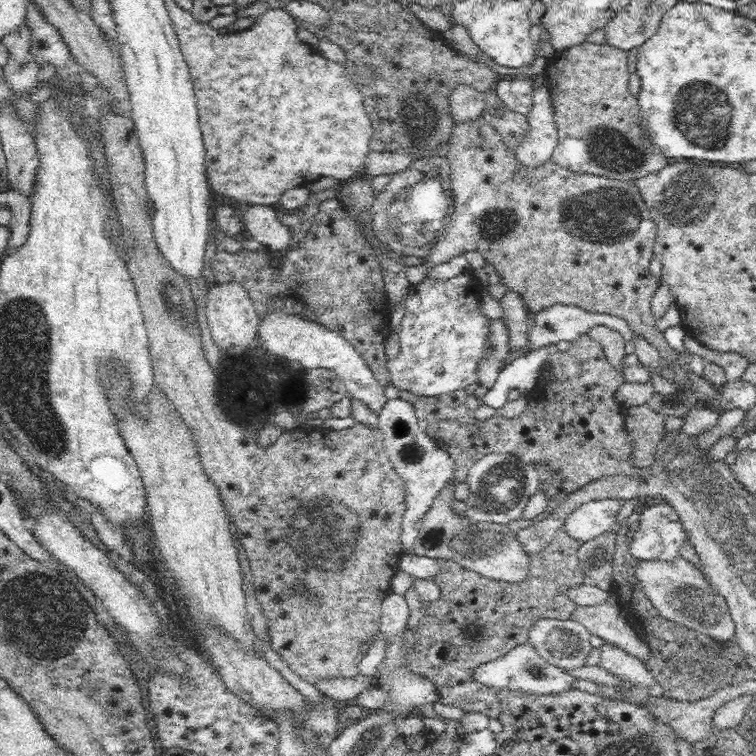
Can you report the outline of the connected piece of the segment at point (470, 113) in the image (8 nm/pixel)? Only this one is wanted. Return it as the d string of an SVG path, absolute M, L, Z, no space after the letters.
M458 83L450 94L450 107L454 124L474 120L483 115L485 98L472 85Z

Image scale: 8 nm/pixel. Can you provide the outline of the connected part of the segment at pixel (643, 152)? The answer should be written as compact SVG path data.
M586 40L555 51L542 75L554 105L557 146L551 159L556 164L575 173L620 181L634 181L669 165L669 158L646 132L638 97L628 89L628 52Z

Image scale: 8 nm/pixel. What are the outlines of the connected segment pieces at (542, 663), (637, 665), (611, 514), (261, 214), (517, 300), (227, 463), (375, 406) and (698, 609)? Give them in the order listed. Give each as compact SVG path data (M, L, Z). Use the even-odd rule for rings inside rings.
M529 642L518 644L506 656L496 658L476 667L473 677L474 680L492 687L495 692L500 689L510 689L546 695L551 695L552 693L560 694L562 691L572 688L572 683L576 680L576 678L566 673L563 667L555 667L553 664L546 662Z
M611 643L604 644L600 647L599 665L605 670L613 673L618 678L628 680L632 685L648 687L655 685L653 673L646 667L644 662L636 656L628 654L622 648Z
M619 499L593 500L581 504L565 520L568 535L588 542L615 526L622 502Z
M271 205L244 206L241 219L251 238L256 239L269 253L286 253L291 250L293 235L276 216Z
M507 290L501 300L497 300L504 311L504 325L510 333L510 349L528 346L528 312L527 306L518 292Z
M108 110L102 116L100 125L102 125L102 140L105 159L107 160L107 171L109 172L109 186L113 195L115 210L117 210L117 218L119 218L119 224L121 224L121 237L125 240L124 259L128 271L130 271L139 306L143 313L142 318L148 335L155 384L162 392L168 395L170 403L176 407L180 417L190 425L199 449L200 461L202 461L204 472L210 477L210 482L214 483L216 489L220 491L224 507L226 507L228 516L231 518L230 522L234 528L237 541L246 549L246 555L250 559L254 589L257 591L259 605L267 620L267 629L272 648L282 656L282 659L288 663L288 667L292 671L313 685L319 678L356 676L359 673L358 664L360 664L364 656L360 653L361 646L368 644L368 648L370 648L375 640L376 632L380 630L381 604L392 590L390 580L392 580L392 575L399 570L400 557L405 553L401 543L401 520L407 507L404 481L394 469L394 465L388 459L388 455L386 455L385 447L383 446L384 436L378 428L368 428L368 425L361 422L355 422L352 427L338 430L337 432L324 427L313 428L304 423L296 428L295 433L292 430L291 432L283 432L274 444L262 448L258 447L256 435L251 434L248 437L244 428L226 418L222 409L218 407L218 400L216 399L217 377L214 375L213 367L207 362L204 348L202 348L200 326L197 320L197 307L192 289L186 278L182 277L178 271L174 271L174 267L164 260L162 251L158 249L158 245L154 241L154 235L152 235L152 207L145 185L145 160L139 147L139 138L137 137L134 121L131 119L130 114L123 114L117 110Z
M271 313L260 322L258 338L263 342L263 349L289 362L298 362L303 370L323 367L334 370L344 382L349 396L365 404L372 412L379 414L387 398L383 387L376 381L374 374L357 352L339 333L313 322L286 315Z
M680 556L671 561L650 559L638 562L635 573L642 584L644 593L648 595L654 607L658 609L658 613L663 615L665 619L676 622L680 626L688 627L693 631L698 631L700 634L704 634L716 641L728 641L732 639L735 633L735 624L731 615L732 610L730 610L729 602L712 591L709 582L701 571L701 567L697 568L690 560Z

